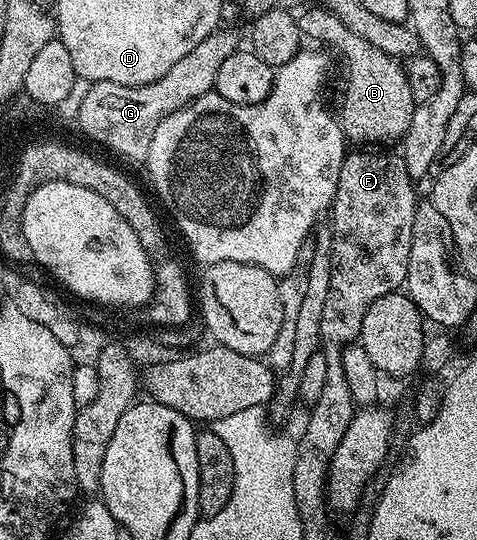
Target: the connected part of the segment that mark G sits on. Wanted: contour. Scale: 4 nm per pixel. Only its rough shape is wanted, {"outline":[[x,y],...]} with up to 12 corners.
{"outline":[[218,27],[163,78],[93,82],[75,119],[87,139],[144,161],[155,126],[214,91],[239,48]]}

